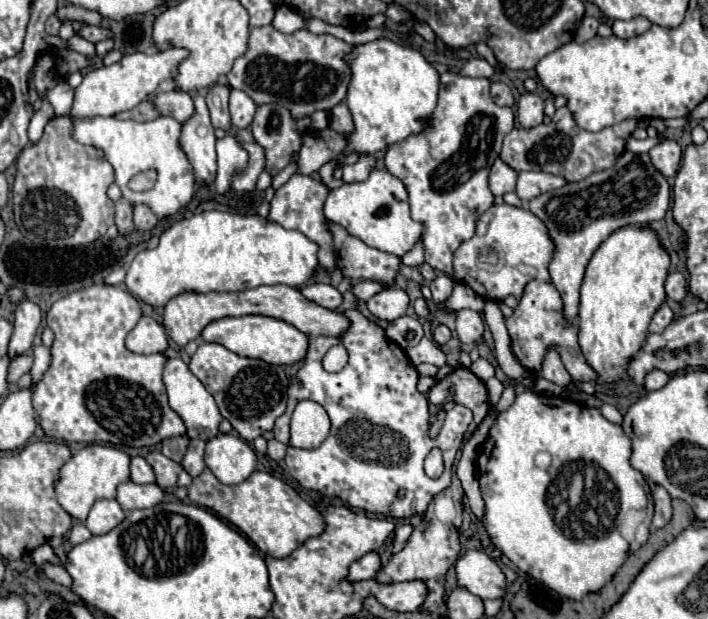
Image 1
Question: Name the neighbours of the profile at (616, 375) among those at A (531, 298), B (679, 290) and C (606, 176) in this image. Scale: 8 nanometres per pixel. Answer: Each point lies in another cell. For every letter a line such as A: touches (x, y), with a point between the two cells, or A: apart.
A: touches (583, 354)
B: touches (664, 283)
C: touches (590, 259)

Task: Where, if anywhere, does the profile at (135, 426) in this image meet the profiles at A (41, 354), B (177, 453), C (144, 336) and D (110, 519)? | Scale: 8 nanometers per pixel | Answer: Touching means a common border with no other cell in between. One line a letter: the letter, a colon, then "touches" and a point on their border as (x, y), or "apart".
A: touches (47, 368)
B: touches (171, 436)
C: touches (135, 352)
D: apart

